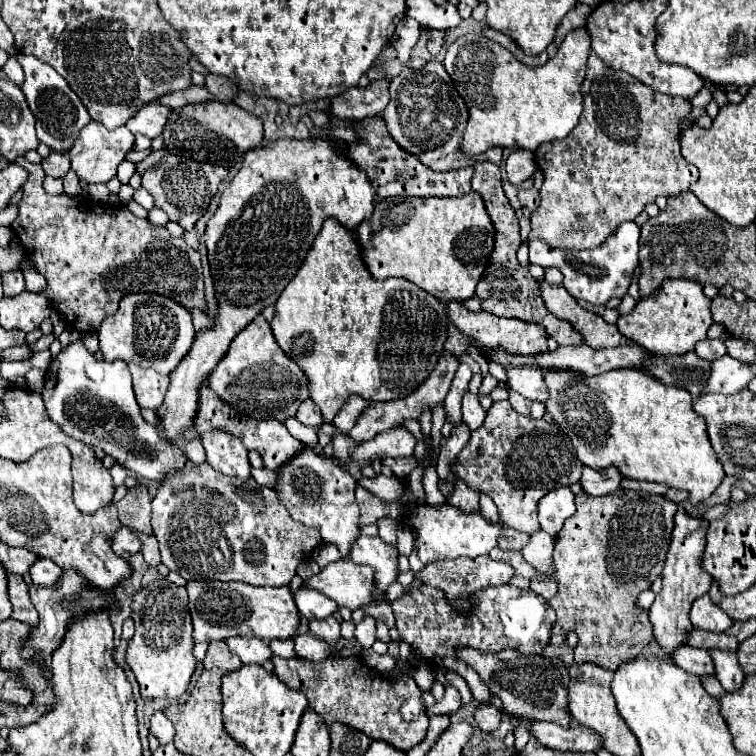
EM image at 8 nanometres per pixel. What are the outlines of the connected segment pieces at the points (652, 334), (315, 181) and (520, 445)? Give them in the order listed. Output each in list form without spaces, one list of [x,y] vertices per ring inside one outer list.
[[[667,280],[659,292],[643,298],[627,316],[621,316],[617,328],[625,338],[651,352],[665,356],[685,354],[693,350],[697,342],[707,338],[707,330],[713,324],[709,304],[711,300],[705,298],[701,284],[693,280]]]
[[[281,138],[263,146],[249,150],[243,158],[241,170],[229,182],[225,192],[221,194],[221,202],[213,218],[207,222],[205,242],[209,250],[209,264],[217,288],[219,298],[219,314],[215,318],[215,326],[211,330],[203,330],[195,334],[195,342],[189,354],[181,360],[181,364],[171,374],[171,384],[165,396],[165,402],[157,410],[161,418],[161,434],[177,442],[183,430],[193,428],[193,418],[197,412],[197,396],[199,386],[205,384],[209,372],[219,364],[225,356],[229,342],[269,304],[275,304],[279,294],[285,290],[289,280],[295,276],[299,266],[303,264],[307,252],[311,250],[313,240],[317,238],[323,222],[327,218],[339,220],[347,230],[355,230],[363,220],[373,214],[375,190],[363,170],[349,162],[343,154],[343,146],[323,140],[323,138]]]
[[[509,400],[493,402],[481,430],[475,430],[471,434],[471,440],[467,442],[467,446],[461,450],[461,454],[457,454],[455,462],[451,464],[451,472],[455,476],[459,476],[465,484],[469,484],[469,488],[491,496],[491,500],[495,502],[495,506],[499,510],[499,518],[505,526],[515,528],[525,534],[533,534],[541,528],[537,522],[537,502],[549,490],[555,490],[557,486],[571,486],[575,482],[579,482],[581,470],[583,470],[583,464],[577,458],[573,444],[569,442],[569,436],[565,432],[561,432],[557,424],[549,424],[543,418],[533,420],[533,418],[521,416],[513,410]]]

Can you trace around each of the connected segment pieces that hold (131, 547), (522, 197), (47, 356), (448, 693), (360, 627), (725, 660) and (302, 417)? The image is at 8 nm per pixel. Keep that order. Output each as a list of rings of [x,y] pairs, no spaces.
[[[119,528],[109,540],[111,550],[121,558],[131,558],[135,552],[141,550],[141,540],[137,540],[137,536],[129,528]]]
[[[537,188],[519,190],[517,198],[519,198],[521,206],[523,206],[523,208],[527,208],[527,210],[531,210],[531,212],[533,212],[533,210],[539,206],[539,190],[537,190]]]
[[[49,349],[36,352],[32,356],[32,368],[36,367],[41,370],[47,370],[52,360],[51,352]]]
[[[449,685],[445,687],[443,700],[435,702],[433,706],[429,706],[427,712],[431,716],[435,716],[435,714],[453,714],[459,708],[461,708],[461,696],[459,696],[459,692],[457,692],[455,686]]]
[[[365,616],[365,620],[355,626],[353,636],[363,648],[371,648],[375,642],[375,620],[371,616]]]
[[[711,650],[709,652],[713,662],[715,662],[715,676],[721,682],[721,686],[727,692],[735,692],[743,686],[743,670],[737,662],[737,654],[733,652],[723,652],[723,650]]]
[[[309,398],[305,400],[299,410],[297,410],[297,416],[295,416],[299,422],[303,422],[305,426],[311,426],[311,428],[317,428],[325,422],[325,418],[321,418],[321,410],[317,408],[317,404]]]

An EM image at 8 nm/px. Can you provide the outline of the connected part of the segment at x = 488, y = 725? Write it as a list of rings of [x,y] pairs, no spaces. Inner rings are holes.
[[[481,704],[475,708],[475,720],[483,732],[491,732],[501,722],[501,710],[493,704]]]

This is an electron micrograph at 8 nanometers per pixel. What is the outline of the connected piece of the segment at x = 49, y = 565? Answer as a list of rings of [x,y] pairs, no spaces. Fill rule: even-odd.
[[[37,558],[29,572],[31,572],[33,584],[53,586],[53,584],[59,580],[59,576],[61,576],[63,570],[61,570],[55,562],[49,562],[49,560],[45,560],[45,558]]]

